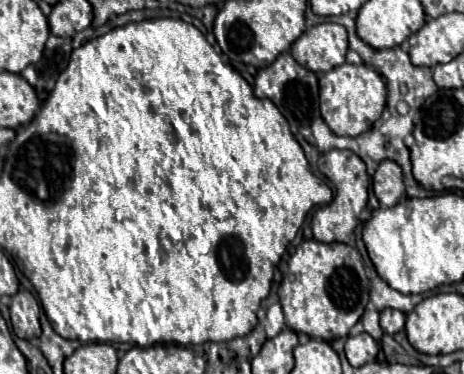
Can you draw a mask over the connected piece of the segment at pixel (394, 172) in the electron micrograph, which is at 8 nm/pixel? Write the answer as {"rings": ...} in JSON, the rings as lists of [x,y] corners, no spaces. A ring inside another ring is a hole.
{"rings":[[[382,161],[374,173],[372,189],[378,197],[378,201],[386,207],[392,207],[398,203],[400,195],[404,193],[404,181],[402,181],[402,169],[396,161]]]}

